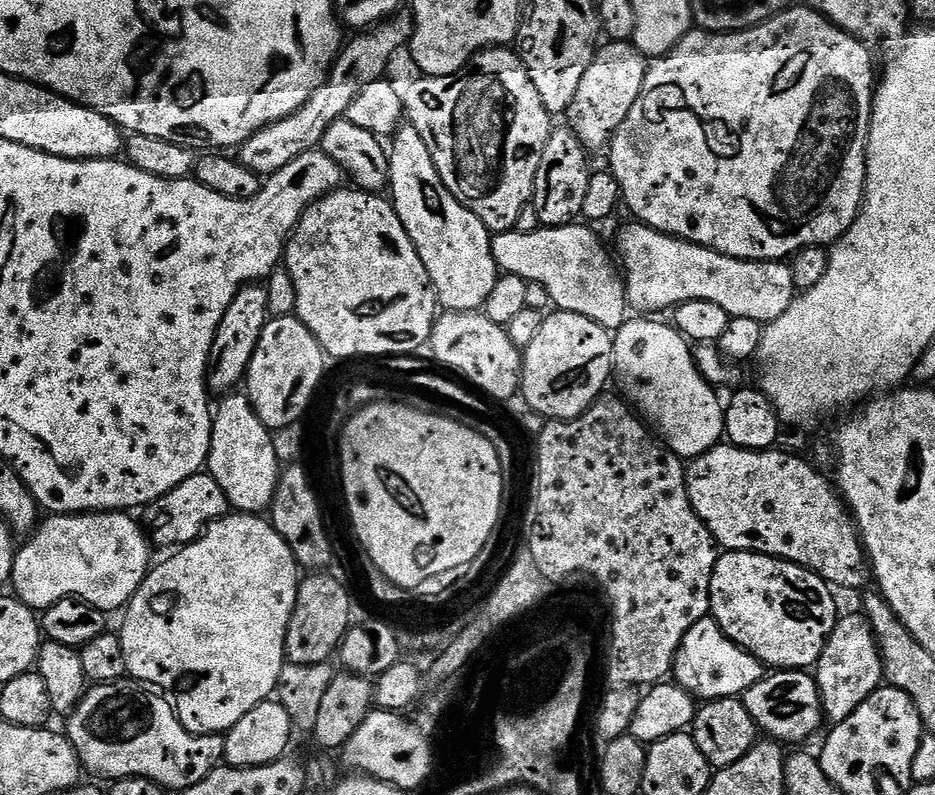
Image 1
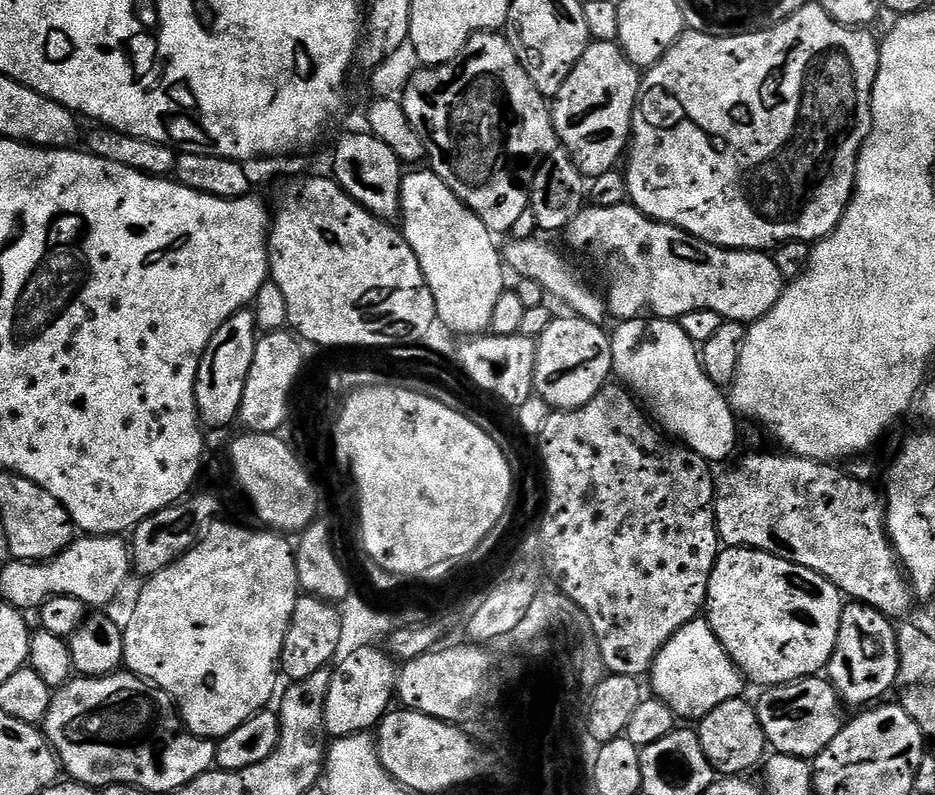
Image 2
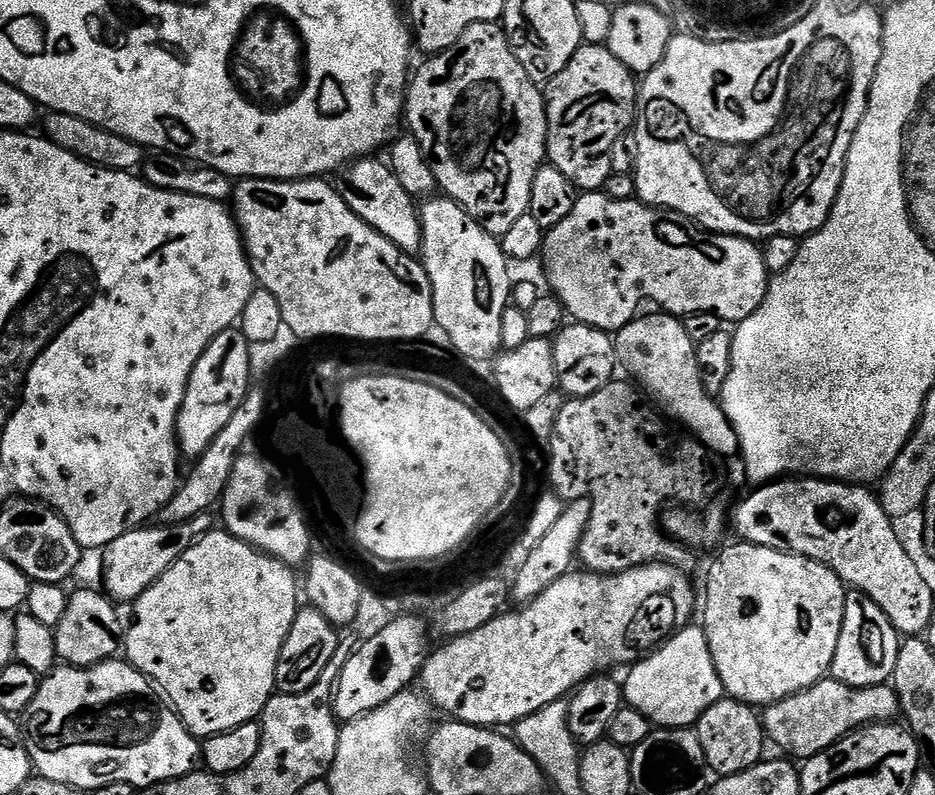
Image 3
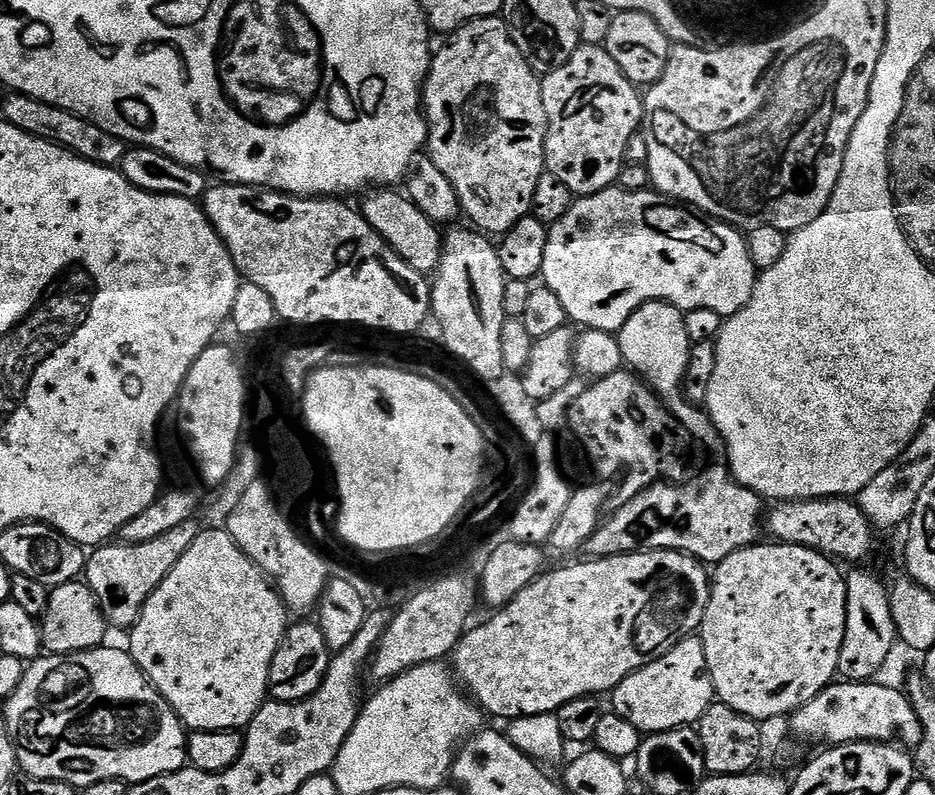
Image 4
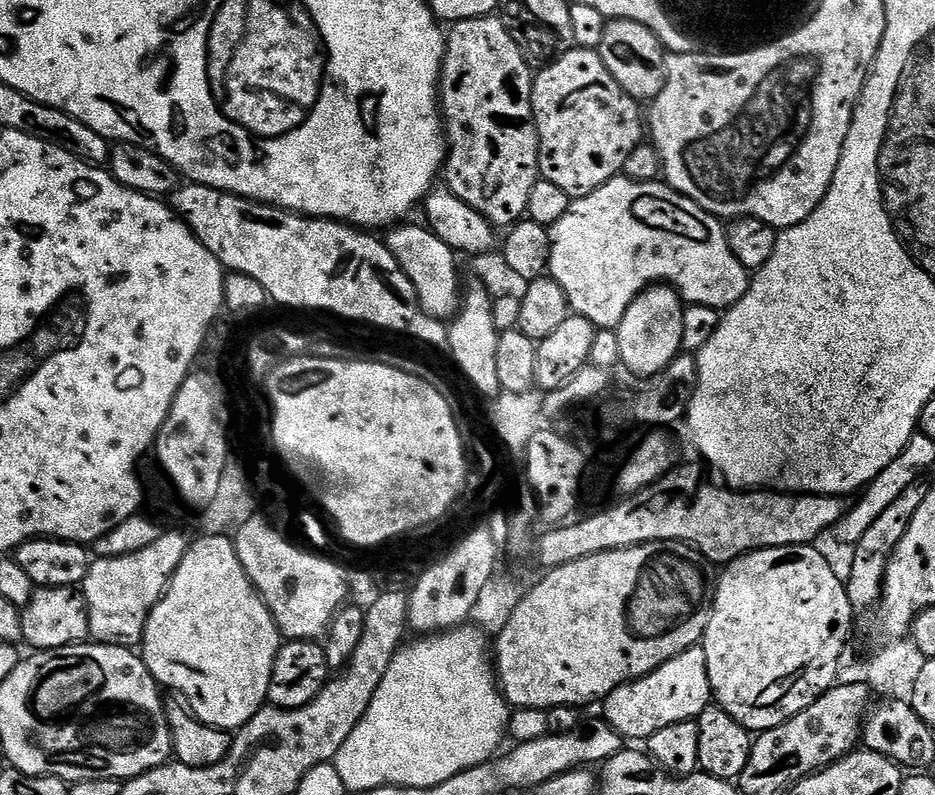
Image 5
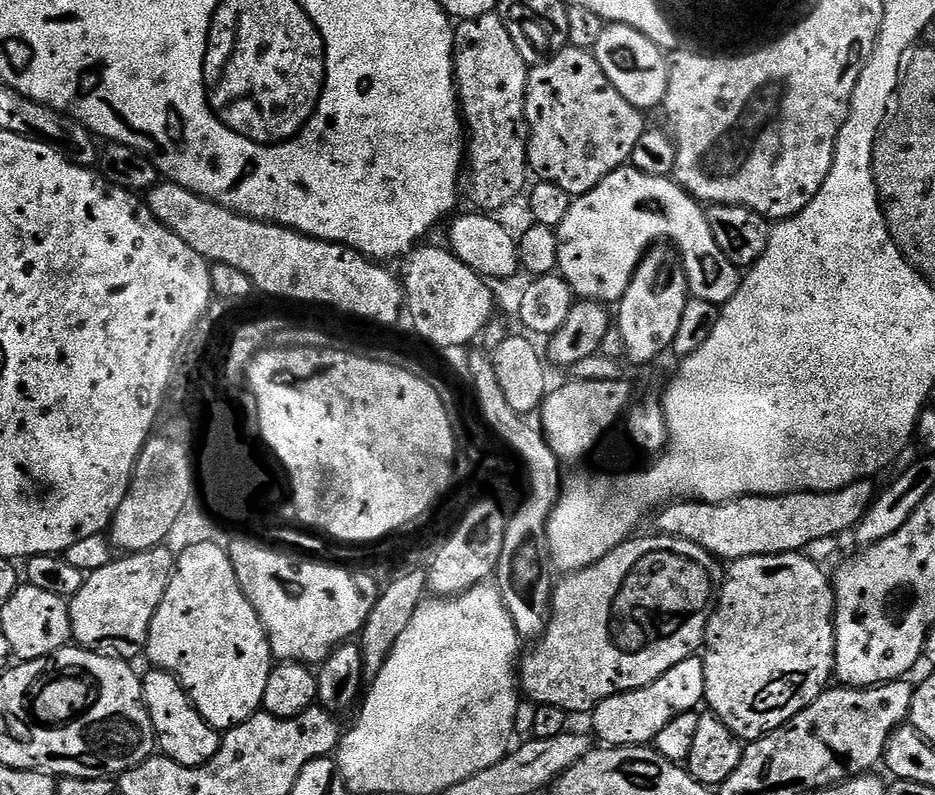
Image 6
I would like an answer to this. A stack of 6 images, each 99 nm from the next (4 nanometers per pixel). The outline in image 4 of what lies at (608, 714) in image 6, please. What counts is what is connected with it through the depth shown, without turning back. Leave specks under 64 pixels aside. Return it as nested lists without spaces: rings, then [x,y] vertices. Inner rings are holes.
[[[693,634],[684,640],[679,640],[667,652],[653,658],[637,672],[629,674],[617,688],[612,689],[610,699],[612,699],[611,711],[626,718],[626,722],[630,722],[630,726],[634,726],[641,734],[665,732],[671,728],[687,728],[695,725],[702,718],[704,711],[714,702],[712,676],[706,666],[706,650],[699,635]]]

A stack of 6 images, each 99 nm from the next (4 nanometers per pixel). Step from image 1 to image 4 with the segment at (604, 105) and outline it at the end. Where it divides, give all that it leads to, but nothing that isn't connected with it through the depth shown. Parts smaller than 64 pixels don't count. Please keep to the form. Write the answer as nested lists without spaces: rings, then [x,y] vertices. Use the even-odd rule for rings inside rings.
[[[581,44],[562,66],[547,73],[540,80],[542,106],[548,119],[548,133],[544,143],[544,167],[554,174],[558,182],[563,182],[573,197],[592,196],[613,187],[619,181],[620,171],[624,169],[628,143],[632,135],[641,131],[644,122],[644,101],[637,85],[631,84],[618,70],[618,62],[598,44]]]

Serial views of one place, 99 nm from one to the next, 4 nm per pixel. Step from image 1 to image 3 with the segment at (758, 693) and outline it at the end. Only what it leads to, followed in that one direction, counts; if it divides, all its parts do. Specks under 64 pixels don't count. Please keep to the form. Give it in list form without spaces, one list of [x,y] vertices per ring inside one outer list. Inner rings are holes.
[[[825,678],[812,688],[767,705],[762,712],[762,723],[767,739],[771,743],[773,740],[784,751],[781,753],[792,758],[807,758],[825,752],[831,744],[836,744],[857,728],[866,724],[892,722],[900,715],[900,703],[891,683],[851,688],[840,680]]]

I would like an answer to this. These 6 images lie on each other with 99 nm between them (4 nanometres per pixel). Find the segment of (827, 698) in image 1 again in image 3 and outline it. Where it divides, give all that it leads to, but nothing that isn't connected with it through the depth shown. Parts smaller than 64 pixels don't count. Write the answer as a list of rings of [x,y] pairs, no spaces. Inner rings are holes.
[[[849,591],[844,598],[844,617],[842,618],[842,634],[838,634],[838,650],[834,650],[834,662],[830,669],[831,679],[840,680],[851,688],[869,688],[889,683],[894,674],[894,666],[898,662],[898,654],[902,637],[896,627],[882,614],[882,610],[864,592]]]

